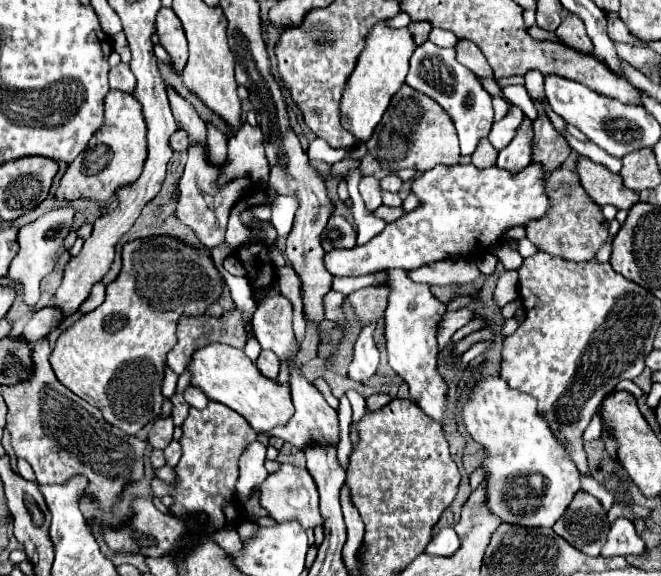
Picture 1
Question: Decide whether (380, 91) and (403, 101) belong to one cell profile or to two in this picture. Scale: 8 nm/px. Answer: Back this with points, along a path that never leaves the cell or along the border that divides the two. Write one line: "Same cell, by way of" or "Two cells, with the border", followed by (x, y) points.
Two cells, with the border (366, 143), (386, 113), (387, 107), (389, 107), (395, 93), (406, 84)

